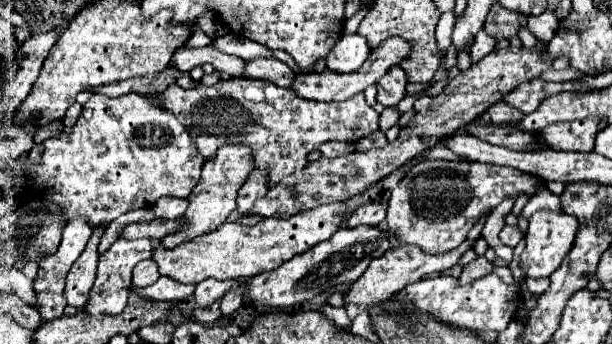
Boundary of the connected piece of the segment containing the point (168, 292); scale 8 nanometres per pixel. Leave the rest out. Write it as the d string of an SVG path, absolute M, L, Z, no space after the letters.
M161 276L151 286L145 286L145 288L133 286L131 290L137 296L147 296L151 300L183 300L183 298L187 298L187 296L193 294L195 286L193 284L181 284L181 282L175 282L175 280L167 278L167 276Z

